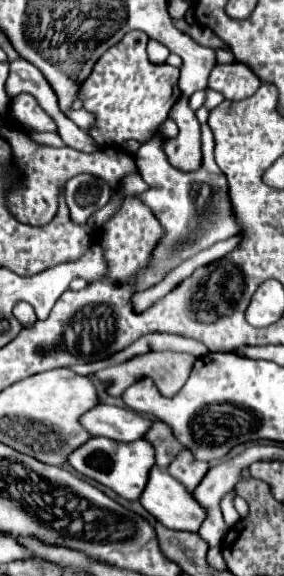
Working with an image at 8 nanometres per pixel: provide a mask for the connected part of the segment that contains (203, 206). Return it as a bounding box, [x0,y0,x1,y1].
[137,123,239,292]

